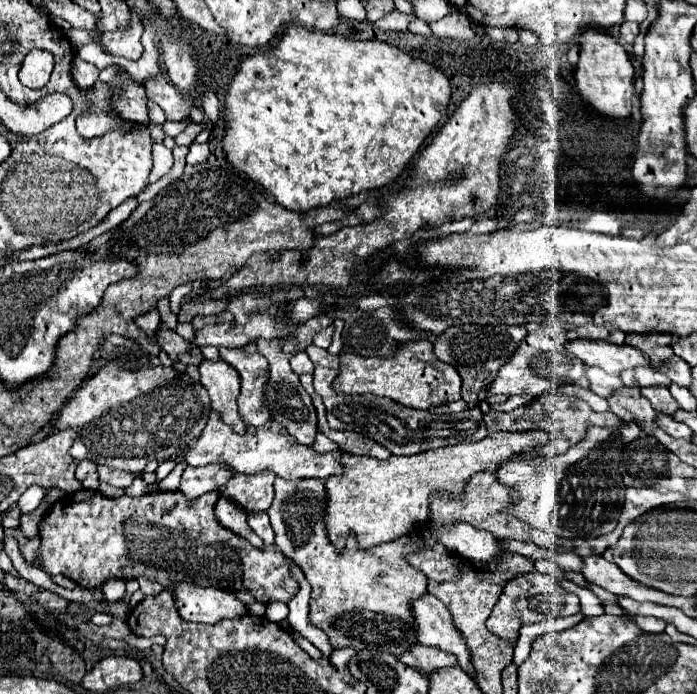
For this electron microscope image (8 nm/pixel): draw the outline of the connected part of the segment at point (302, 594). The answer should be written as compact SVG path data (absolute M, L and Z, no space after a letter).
M290 562L290 570L292 570L292 576L296 578L296 582L300 584L300 590L298 594L292 598L292 602L288 604L290 608L290 614L288 614L288 622L290 622L290 628L298 634L302 634L306 640L310 640L322 654L324 658L330 660L330 654L332 654L332 646L326 638L326 634L322 630L318 630L310 618L308 618L308 600L310 600L310 584L306 582L302 570Z

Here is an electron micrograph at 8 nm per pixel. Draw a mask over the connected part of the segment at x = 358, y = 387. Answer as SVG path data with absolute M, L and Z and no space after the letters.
M414 340L414 342L406 342L402 346L398 346L396 354L392 358L376 358L376 356L354 356L348 352L340 352L340 372L332 382L332 388L340 394L376 394L376 396L386 396L392 398L394 402L400 402L408 408L418 408L418 410L430 410L436 404L444 404L444 402L454 402L460 400L460 376L456 372L454 366L440 362L434 352L432 352L432 344L426 340Z

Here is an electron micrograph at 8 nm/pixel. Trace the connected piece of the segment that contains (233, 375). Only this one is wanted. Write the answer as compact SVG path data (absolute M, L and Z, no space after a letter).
M204 360L200 366L200 384L210 394L210 408L220 414L222 422L234 428L236 434L246 434L246 424L238 418L238 404L236 398L240 394L240 378L238 372L228 366L224 360L210 362Z

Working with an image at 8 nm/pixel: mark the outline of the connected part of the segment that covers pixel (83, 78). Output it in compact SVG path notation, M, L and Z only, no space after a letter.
M78 58L72 64L72 80L78 88L90 88L98 80L98 74L100 74L100 68L96 68L94 64L82 62Z

